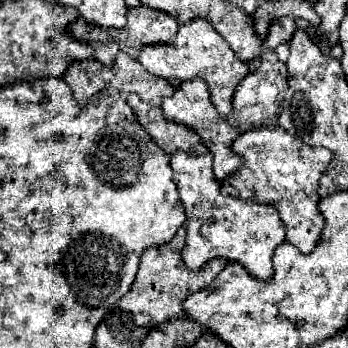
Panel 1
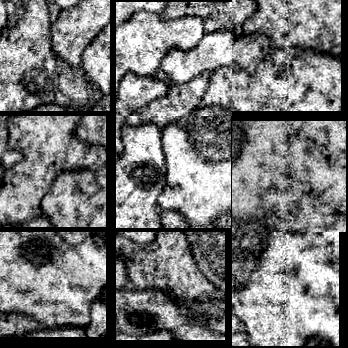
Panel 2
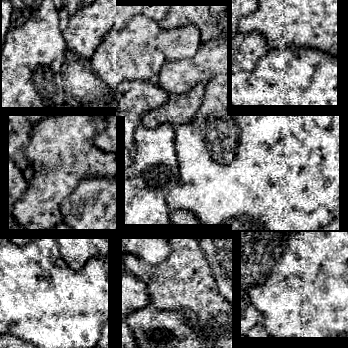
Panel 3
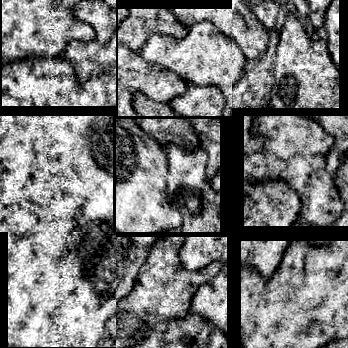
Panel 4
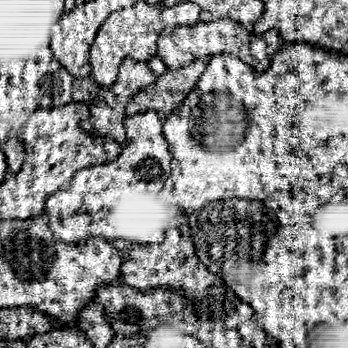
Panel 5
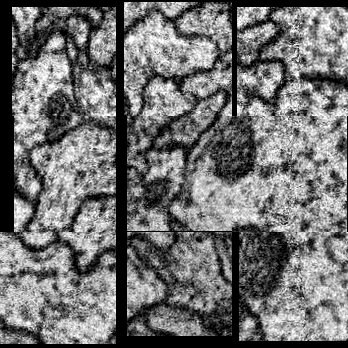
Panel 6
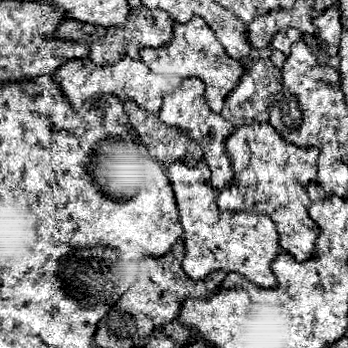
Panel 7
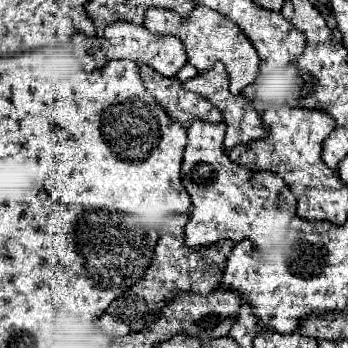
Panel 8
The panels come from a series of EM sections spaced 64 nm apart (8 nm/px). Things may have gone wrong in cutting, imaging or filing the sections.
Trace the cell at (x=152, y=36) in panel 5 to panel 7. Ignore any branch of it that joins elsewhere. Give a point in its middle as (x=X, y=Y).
(x=195, y=52)

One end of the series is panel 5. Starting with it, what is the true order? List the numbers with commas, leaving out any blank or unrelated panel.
5, 8, 2, 3, 4, 6, 1, 7

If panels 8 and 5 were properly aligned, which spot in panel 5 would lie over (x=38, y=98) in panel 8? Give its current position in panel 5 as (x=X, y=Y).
(x=312, y=103)

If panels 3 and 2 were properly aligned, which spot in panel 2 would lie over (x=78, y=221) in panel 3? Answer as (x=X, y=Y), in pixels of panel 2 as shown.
(x=60, y=220)

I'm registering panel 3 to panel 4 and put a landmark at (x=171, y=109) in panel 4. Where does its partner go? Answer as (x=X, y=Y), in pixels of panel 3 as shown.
(x=171, y=106)

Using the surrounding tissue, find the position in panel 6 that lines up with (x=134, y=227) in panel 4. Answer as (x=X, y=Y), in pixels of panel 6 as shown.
(x=216, y=222)

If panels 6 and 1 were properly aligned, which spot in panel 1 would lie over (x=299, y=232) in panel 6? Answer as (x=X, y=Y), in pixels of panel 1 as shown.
(x=49, y=241)

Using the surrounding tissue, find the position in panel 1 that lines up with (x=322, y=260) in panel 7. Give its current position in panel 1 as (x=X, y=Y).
(x=321, y=258)

